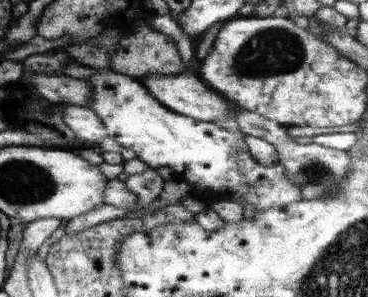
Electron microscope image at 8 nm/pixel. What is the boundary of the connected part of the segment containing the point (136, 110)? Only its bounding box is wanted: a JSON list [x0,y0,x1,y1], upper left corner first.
[86,68,301,210]

